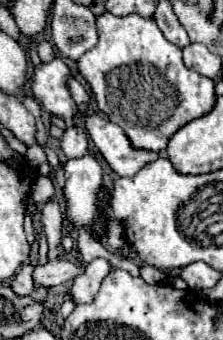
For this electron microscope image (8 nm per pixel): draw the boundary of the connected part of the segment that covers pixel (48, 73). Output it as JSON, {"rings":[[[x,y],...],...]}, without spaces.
{"rings":[[[54,59],[52,63],[44,63],[42,67],[34,69],[34,79],[32,79],[32,91],[36,99],[44,99],[44,109],[48,113],[60,115],[62,119],[72,117],[78,109],[76,103],[72,101],[66,81],[70,77],[70,69],[62,59]]]}

